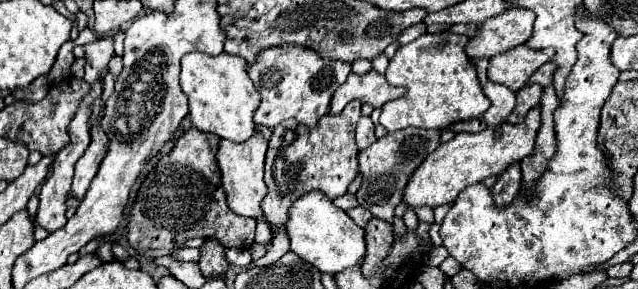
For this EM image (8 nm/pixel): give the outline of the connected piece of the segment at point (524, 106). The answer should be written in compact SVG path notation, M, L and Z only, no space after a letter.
M526 85L520 91L516 91L516 107L514 107L512 115L508 115L506 123L520 123L520 121L524 121L526 111L540 103L540 93L542 93L540 85Z

